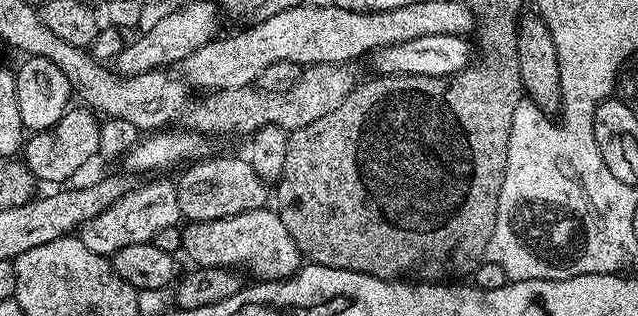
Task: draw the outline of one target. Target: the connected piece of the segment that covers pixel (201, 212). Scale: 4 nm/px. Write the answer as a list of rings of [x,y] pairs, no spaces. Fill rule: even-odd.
[[[207,156],[187,164],[176,177],[177,198],[180,199],[180,211],[187,222],[228,219],[244,211],[261,209],[267,204],[267,182],[250,166],[245,156],[214,157]]]

